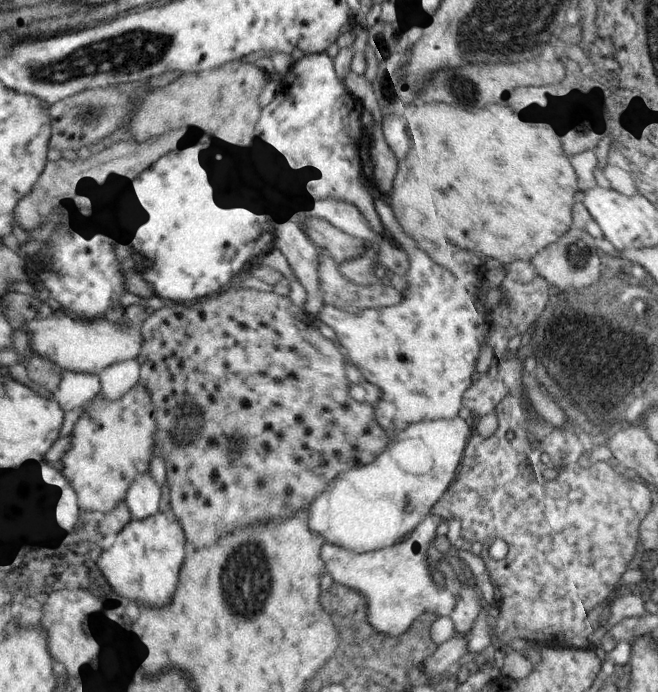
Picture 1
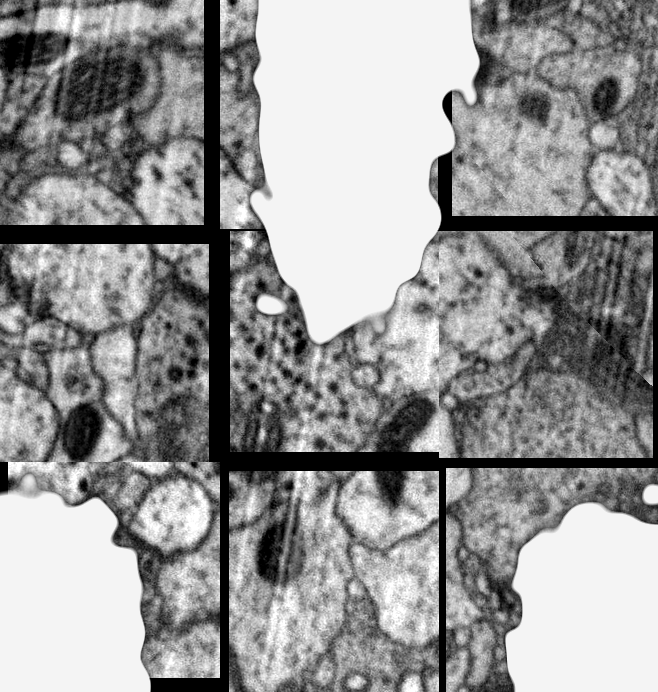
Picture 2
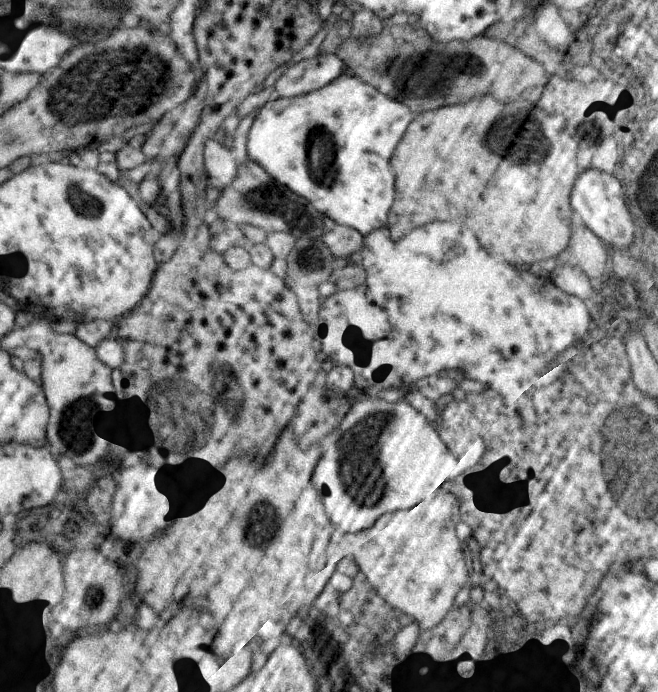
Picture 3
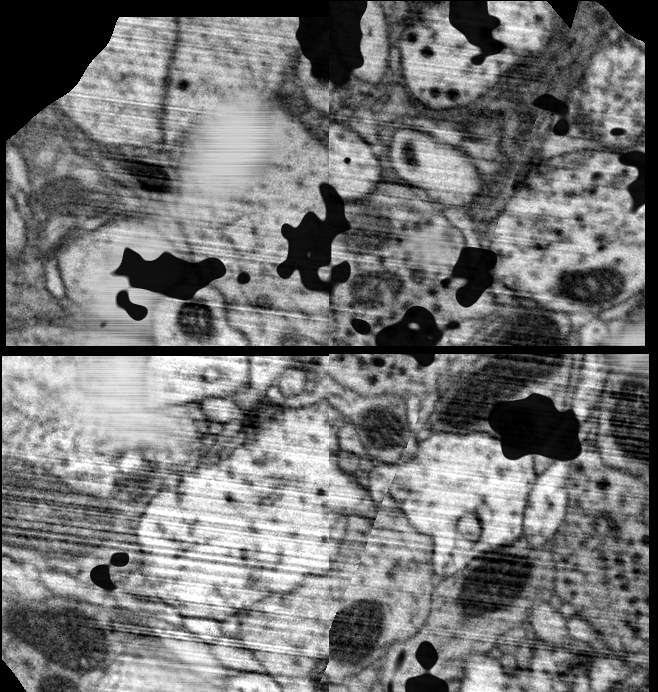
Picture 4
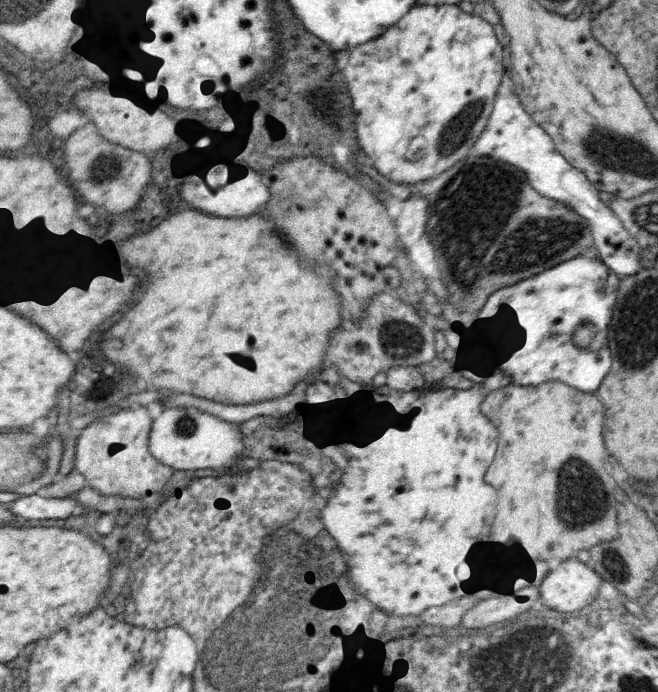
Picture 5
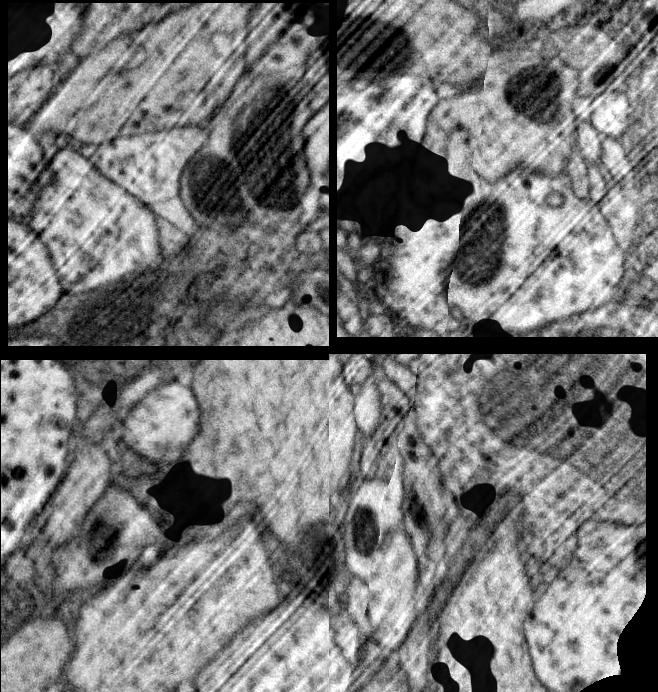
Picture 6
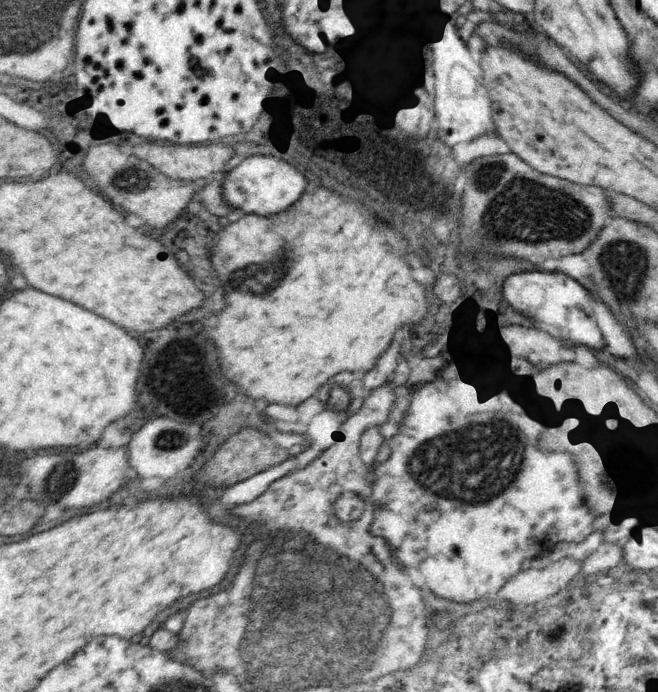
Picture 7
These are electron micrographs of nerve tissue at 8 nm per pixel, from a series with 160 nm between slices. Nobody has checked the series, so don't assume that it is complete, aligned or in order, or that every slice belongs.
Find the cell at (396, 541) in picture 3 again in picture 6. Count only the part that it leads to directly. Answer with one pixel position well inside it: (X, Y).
(388, 582)

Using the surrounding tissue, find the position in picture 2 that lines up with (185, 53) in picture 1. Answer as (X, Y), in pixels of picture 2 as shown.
(171, 44)

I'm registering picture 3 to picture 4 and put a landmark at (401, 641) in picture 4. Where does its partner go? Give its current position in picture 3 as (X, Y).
(486, 91)

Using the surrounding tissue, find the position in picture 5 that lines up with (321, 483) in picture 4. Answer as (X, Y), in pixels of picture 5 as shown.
(422, 423)

